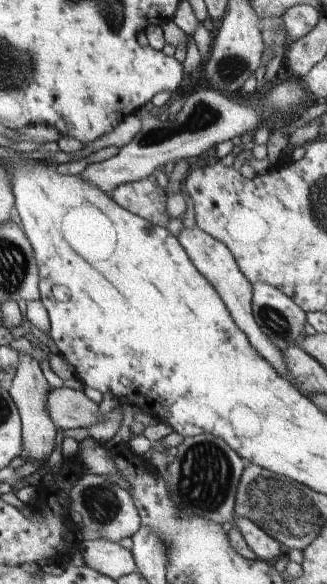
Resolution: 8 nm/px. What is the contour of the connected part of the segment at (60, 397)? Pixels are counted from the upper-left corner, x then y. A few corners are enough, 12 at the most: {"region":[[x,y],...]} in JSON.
{"region":[[51,387],[56,428],[90,428],[103,419],[84,391]]}

